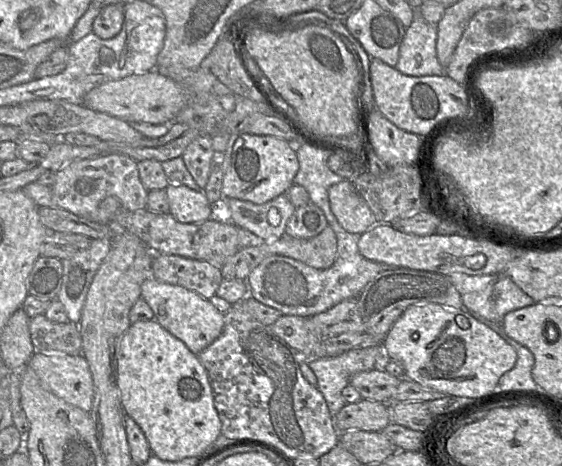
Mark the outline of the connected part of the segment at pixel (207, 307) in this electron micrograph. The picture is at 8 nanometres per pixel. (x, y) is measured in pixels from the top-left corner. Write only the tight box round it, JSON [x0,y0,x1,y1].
[140,277,224,355]

